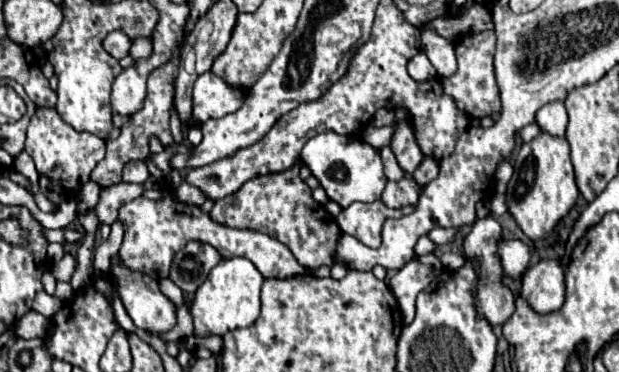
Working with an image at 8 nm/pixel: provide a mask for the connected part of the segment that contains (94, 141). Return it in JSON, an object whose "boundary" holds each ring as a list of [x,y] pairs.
{"boundary":[[[40,107],[36,109],[30,125],[28,125],[28,139],[26,139],[26,153],[34,159],[36,169],[40,175],[48,177],[56,185],[64,187],[72,197],[76,197],[82,187],[90,181],[90,173],[98,165],[98,161],[106,155],[106,141],[86,133],[76,131],[58,115],[54,107]]]}

